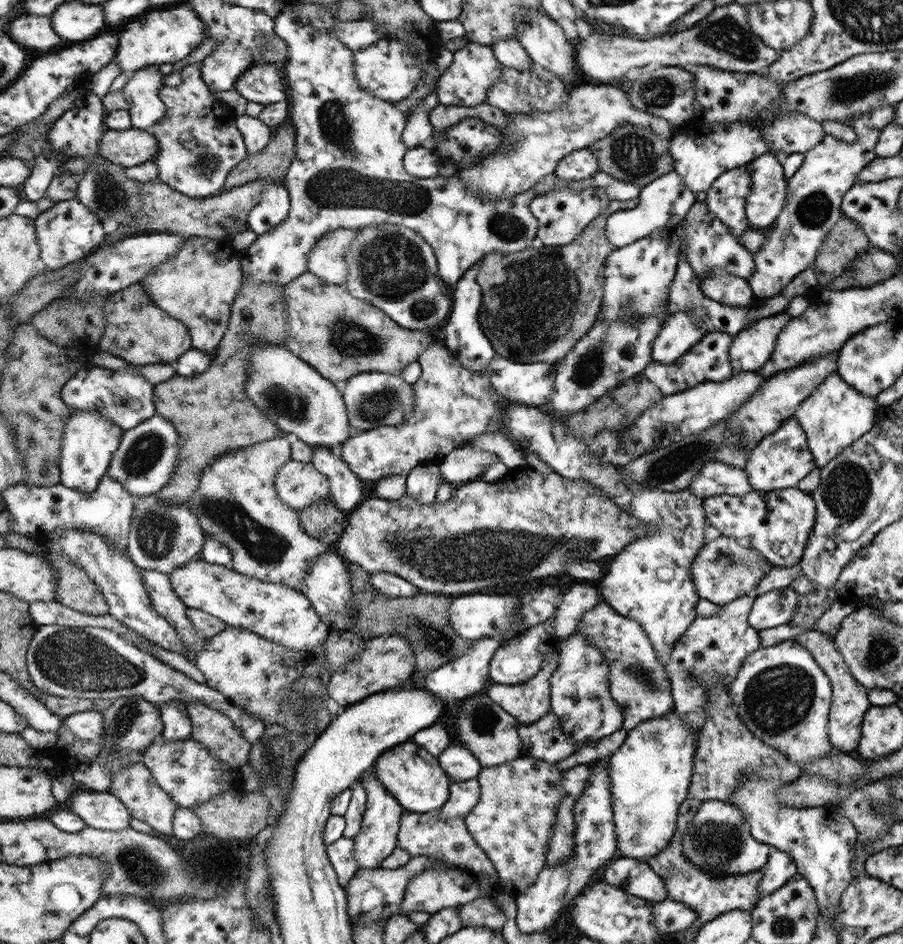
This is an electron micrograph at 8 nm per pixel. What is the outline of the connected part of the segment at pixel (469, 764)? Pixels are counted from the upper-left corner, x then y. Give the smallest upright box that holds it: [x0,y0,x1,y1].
[437,743,483,782]

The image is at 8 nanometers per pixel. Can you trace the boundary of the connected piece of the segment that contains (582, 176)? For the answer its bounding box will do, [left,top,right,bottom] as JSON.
[554,149,598,182]

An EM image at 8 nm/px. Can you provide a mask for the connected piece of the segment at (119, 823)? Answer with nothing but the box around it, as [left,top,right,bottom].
[66,788,130,830]

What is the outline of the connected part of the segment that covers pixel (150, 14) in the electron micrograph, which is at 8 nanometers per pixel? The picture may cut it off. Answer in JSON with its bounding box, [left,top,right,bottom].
[113,4,207,73]

